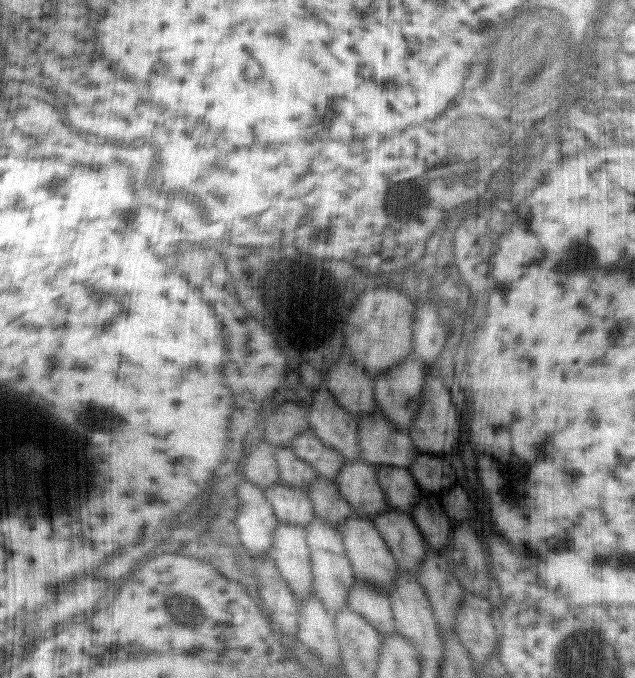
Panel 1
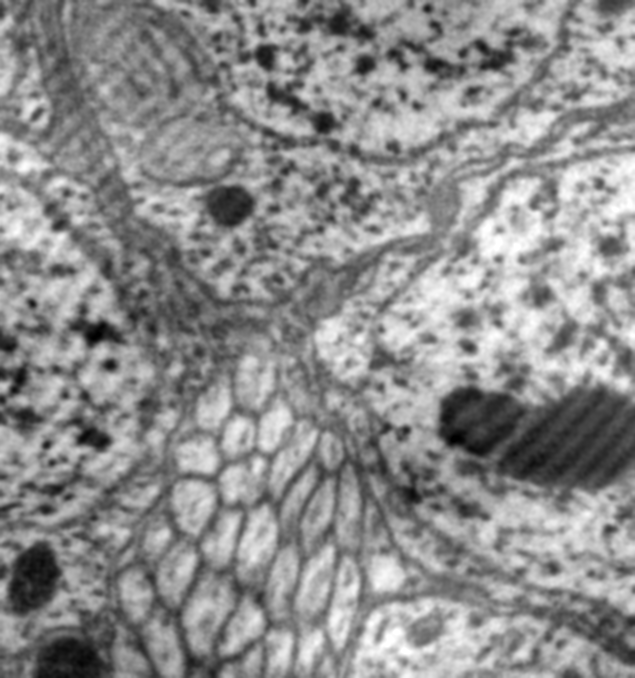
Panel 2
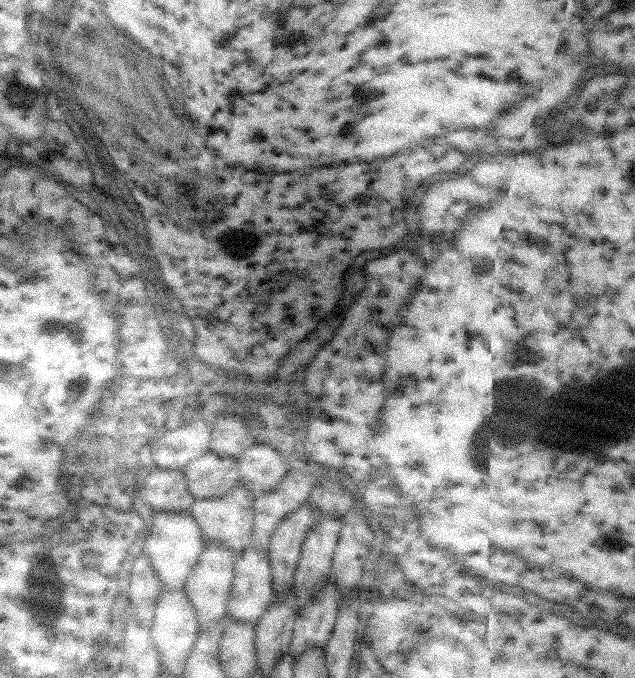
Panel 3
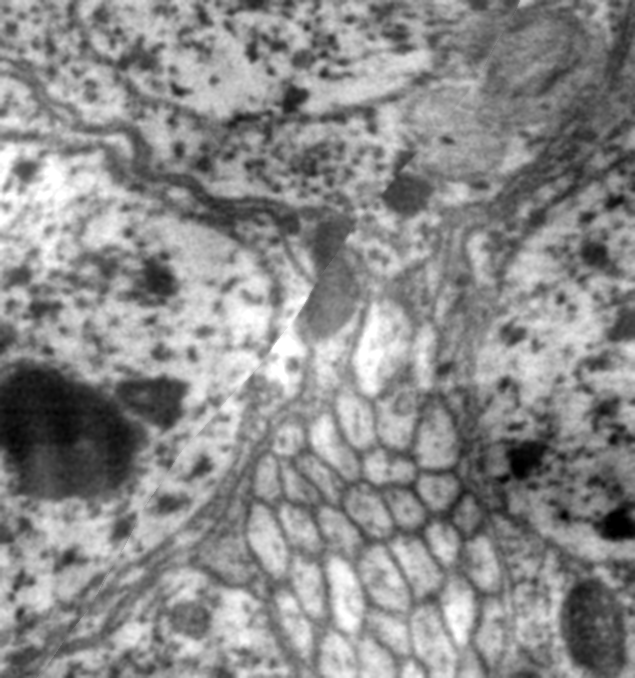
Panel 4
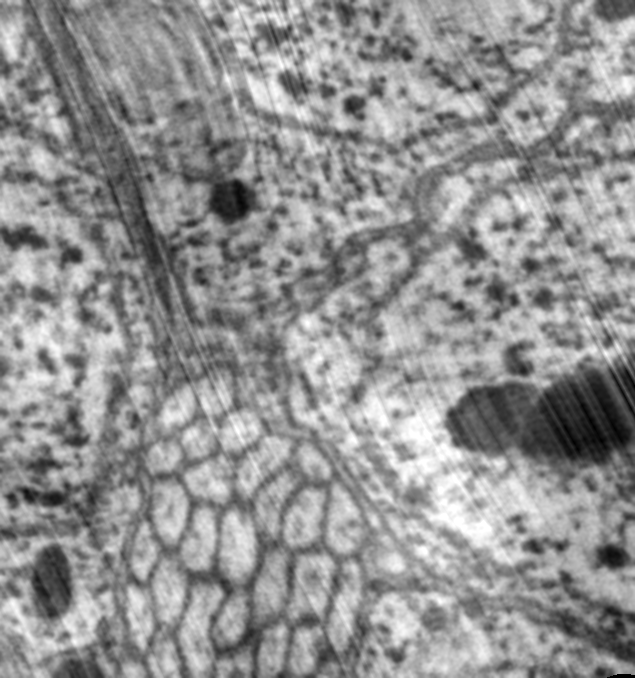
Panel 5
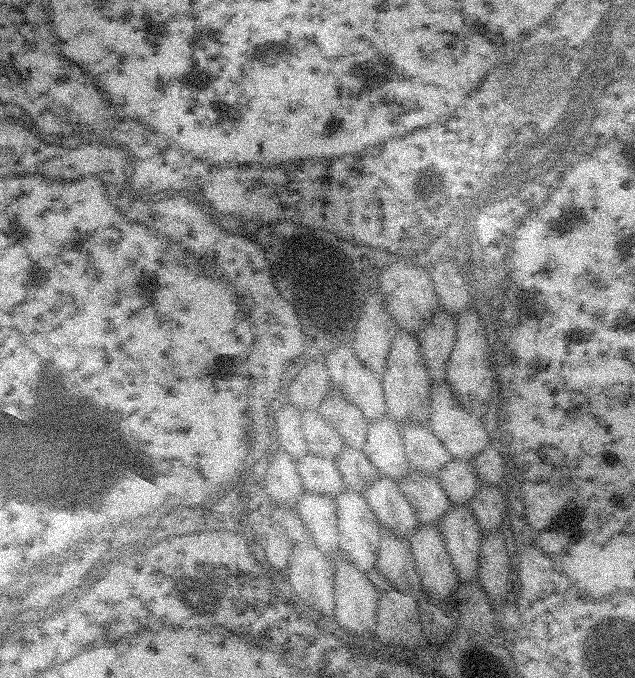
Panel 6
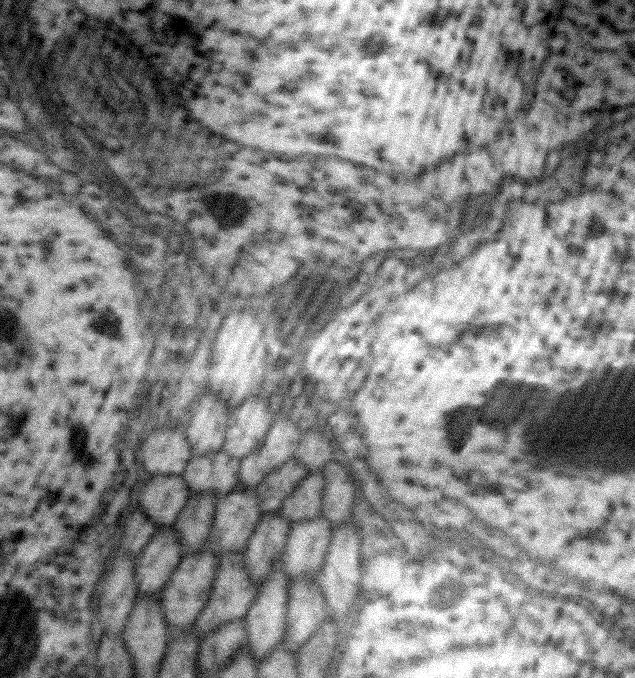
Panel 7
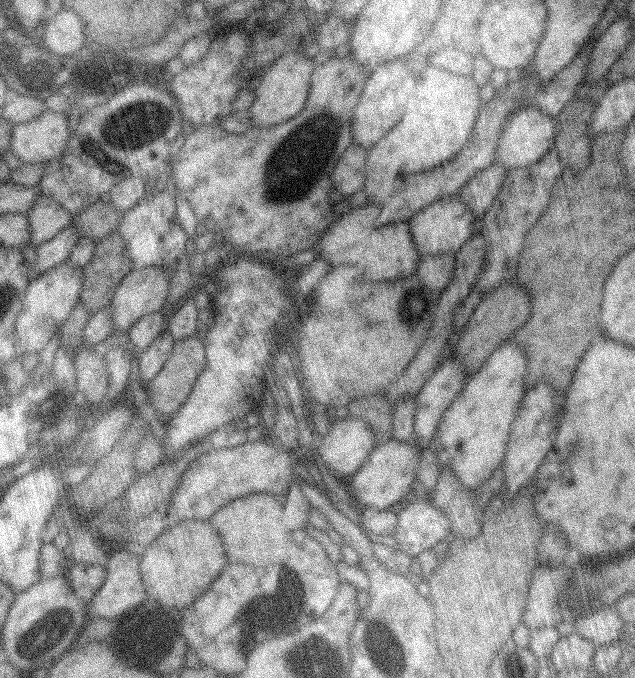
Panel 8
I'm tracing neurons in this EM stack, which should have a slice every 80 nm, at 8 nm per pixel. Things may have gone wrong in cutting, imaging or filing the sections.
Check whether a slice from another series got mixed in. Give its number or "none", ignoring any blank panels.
8

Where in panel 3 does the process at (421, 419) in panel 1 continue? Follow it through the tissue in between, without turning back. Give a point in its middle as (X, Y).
(166, 492)

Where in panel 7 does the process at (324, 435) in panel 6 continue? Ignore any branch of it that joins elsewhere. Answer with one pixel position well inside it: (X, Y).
(304, 505)

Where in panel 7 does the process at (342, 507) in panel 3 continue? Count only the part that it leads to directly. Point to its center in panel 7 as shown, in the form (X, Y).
(315, 452)

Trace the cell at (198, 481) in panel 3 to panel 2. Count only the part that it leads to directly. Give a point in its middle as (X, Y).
(239, 438)

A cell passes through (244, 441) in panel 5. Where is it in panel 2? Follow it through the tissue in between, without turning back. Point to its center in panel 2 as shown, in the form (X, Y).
(277, 427)

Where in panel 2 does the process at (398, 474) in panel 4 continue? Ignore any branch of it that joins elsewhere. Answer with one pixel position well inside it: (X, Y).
(246, 484)

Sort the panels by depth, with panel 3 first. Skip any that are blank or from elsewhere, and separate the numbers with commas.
3, 5, 2, 7, 4, 1, 6

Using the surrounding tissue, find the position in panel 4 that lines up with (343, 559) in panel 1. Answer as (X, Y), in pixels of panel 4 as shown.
(355, 567)

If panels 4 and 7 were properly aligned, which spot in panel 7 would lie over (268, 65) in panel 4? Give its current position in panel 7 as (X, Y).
(357, 110)

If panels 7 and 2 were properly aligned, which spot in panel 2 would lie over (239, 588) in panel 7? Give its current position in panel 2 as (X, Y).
(259, 598)

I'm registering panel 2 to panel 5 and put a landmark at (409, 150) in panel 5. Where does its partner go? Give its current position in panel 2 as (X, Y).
(415, 162)

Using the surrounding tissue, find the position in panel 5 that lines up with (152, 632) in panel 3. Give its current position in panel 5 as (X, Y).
(148, 611)

